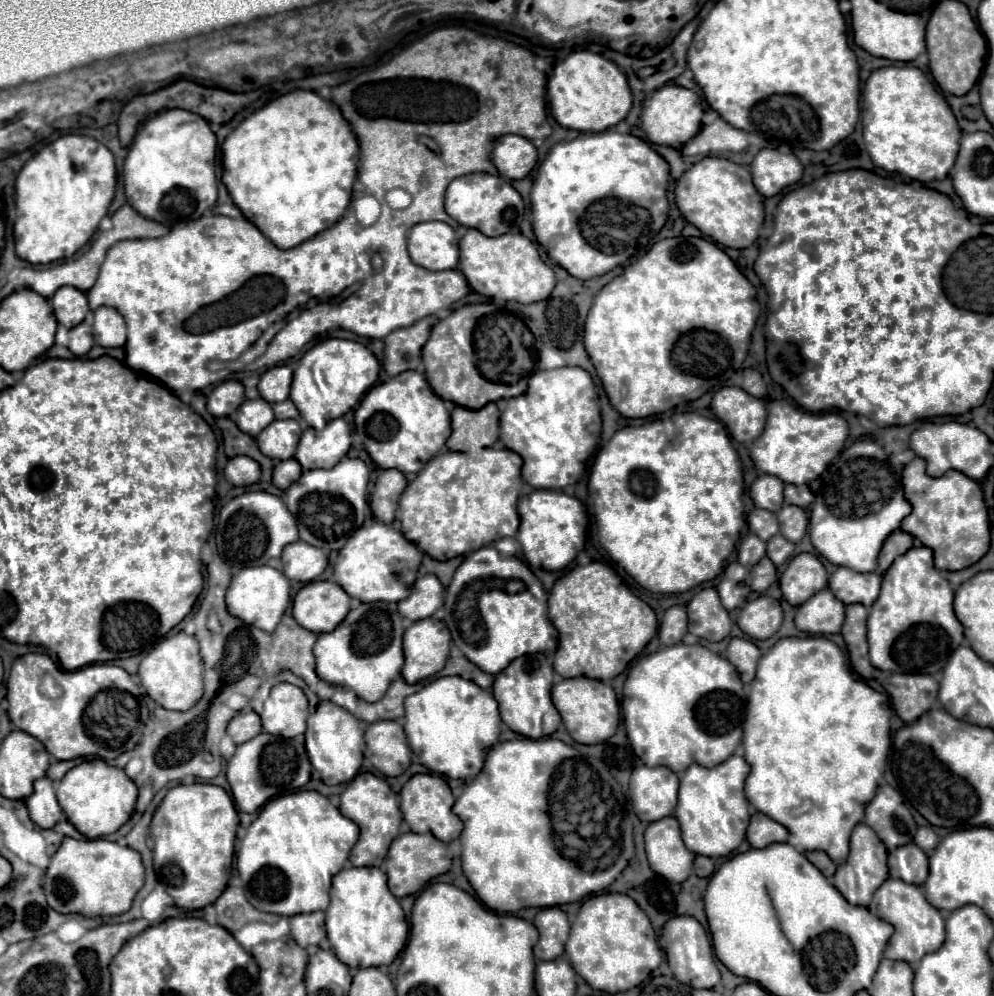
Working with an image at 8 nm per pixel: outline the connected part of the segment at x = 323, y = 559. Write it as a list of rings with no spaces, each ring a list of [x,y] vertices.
[[[303,542],[287,544],[287,548],[283,548],[281,560],[285,566],[283,574],[297,582],[311,582],[327,568],[327,556],[323,550],[311,548],[311,544]]]

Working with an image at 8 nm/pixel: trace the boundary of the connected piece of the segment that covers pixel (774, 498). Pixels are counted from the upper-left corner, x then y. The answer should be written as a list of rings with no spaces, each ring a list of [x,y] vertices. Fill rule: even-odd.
[[[759,476],[751,488],[749,494],[757,508],[765,508],[771,512],[779,512],[783,506],[783,482],[777,476]]]

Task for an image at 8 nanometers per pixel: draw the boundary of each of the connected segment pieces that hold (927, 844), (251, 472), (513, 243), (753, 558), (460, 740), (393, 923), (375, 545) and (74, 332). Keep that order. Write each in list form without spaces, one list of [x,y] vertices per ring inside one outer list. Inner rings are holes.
[[[921,826],[921,828],[917,828],[917,834],[915,834],[913,842],[929,854],[929,852],[935,848],[935,844],[939,842],[939,838],[937,838],[937,834],[933,832],[931,826]]]
[[[249,456],[229,458],[229,462],[225,466],[225,478],[233,486],[251,486],[251,484],[259,482],[259,476],[261,476],[259,464]]]
[[[467,230],[459,242],[459,266],[469,286],[487,296],[501,300],[515,300],[519,304],[531,304],[549,298],[555,288],[555,272],[539,258],[535,244],[523,234],[503,234],[497,238],[483,236],[479,230]]]
[[[747,534],[739,544],[737,556],[743,566],[755,566],[765,556],[765,542],[759,540],[755,534]]]
[[[459,676],[437,678],[405,700],[405,736],[419,764],[447,778],[469,778],[483,768],[483,752],[497,742],[501,718],[489,690]]]
[[[343,868],[331,882],[331,904],[325,910],[327,938],[335,956],[349,968],[389,966],[405,948],[409,926],[397,898],[387,888],[381,868]]]
[[[370,518],[339,550],[335,578],[337,584],[351,598],[357,598],[361,602],[399,602],[409,596],[411,584],[415,582],[417,570],[421,566],[421,558],[421,550],[415,544],[407,542],[401,532],[375,518]]]
[[[83,322],[69,330],[69,350],[75,356],[85,356],[91,348],[93,348],[93,332],[89,322]]]

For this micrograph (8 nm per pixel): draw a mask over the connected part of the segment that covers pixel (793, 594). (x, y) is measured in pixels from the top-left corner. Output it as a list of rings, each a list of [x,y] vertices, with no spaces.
[[[797,554],[779,578],[781,594],[791,606],[803,604],[827,586],[827,570],[815,554]]]

